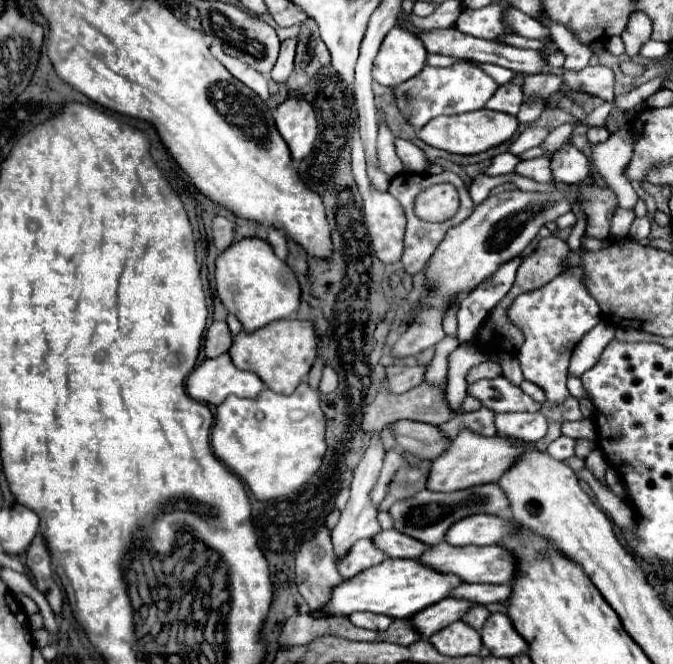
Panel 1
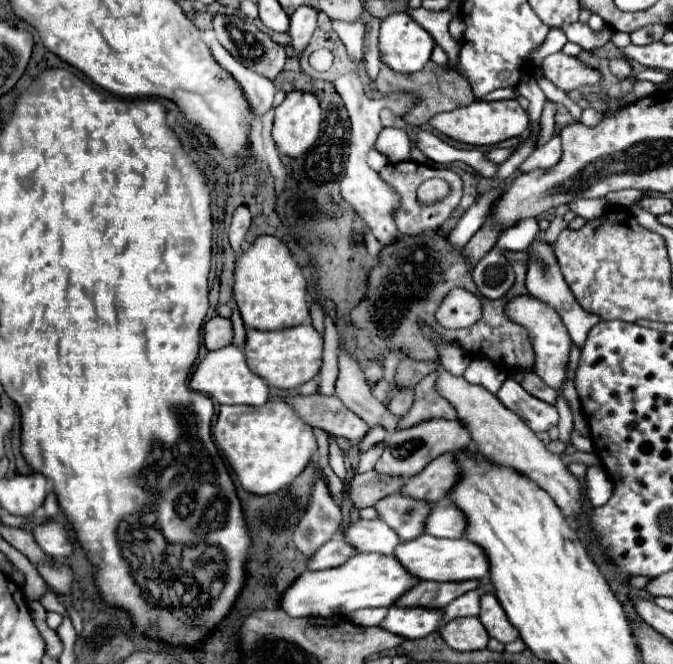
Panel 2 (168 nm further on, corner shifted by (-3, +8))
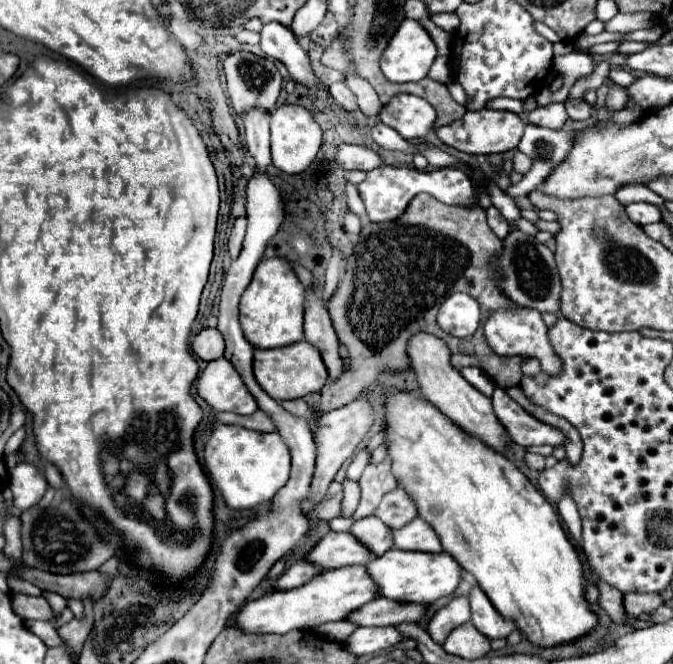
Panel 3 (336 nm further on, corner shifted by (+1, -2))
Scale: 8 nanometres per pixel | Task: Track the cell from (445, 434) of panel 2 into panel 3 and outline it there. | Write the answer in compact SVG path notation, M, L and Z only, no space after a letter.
M390 458L382 460L380 464L368 464L360 478L362 498L354 512L354 520L370 516L378 508L378 502L382 500L382 496L398 486L400 482L394 480L394 474L390 470Z

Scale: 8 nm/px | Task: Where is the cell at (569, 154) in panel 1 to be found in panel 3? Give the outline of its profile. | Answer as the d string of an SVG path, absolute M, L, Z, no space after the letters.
M518 152L518 154L514 156L514 172L518 172L518 174L526 174L532 164L534 164L532 158L526 156L526 154L522 154L522 152Z

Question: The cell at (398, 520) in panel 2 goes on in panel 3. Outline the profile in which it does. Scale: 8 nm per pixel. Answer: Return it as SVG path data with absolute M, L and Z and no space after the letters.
M374 514L356 520L354 526L350 528L350 534L354 534L358 540L362 540L376 556L382 556L386 550L390 550L394 546L392 530L382 526L382 520L374 518Z

